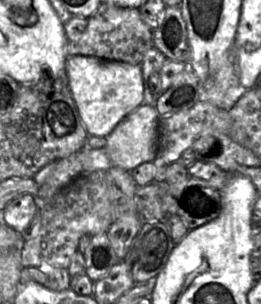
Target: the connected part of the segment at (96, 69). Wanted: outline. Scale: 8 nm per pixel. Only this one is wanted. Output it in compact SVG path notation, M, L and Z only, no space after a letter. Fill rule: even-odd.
M72 56L67 59L66 71L69 90L89 136L107 137L119 122L143 103L144 80L140 64L108 61L90 56Z

